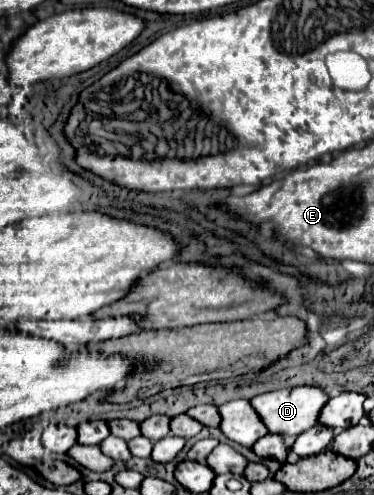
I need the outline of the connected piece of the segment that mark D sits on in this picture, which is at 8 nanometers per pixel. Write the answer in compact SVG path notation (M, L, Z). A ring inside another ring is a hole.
M294 386L294 388L282 388L282 390L254 396L250 402L270 432L276 432L286 436L288 440L294 440L298 438L298 434L306 432L318 422L320 410L326 406L328 400L330 400L328 394L318 386Z

